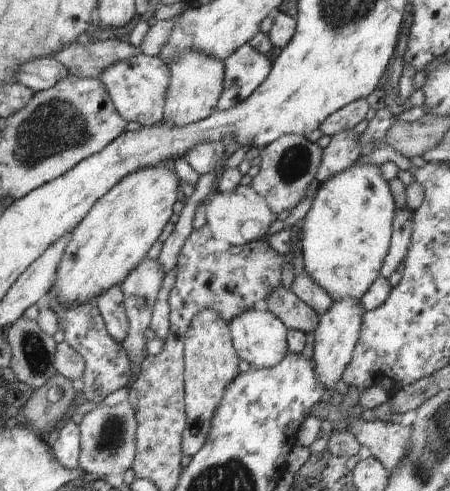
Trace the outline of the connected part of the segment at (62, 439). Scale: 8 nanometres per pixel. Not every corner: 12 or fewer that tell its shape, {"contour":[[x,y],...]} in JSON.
{"contour":[[68,418],[50,442],[65,469],[77,470],[79,425]]}

